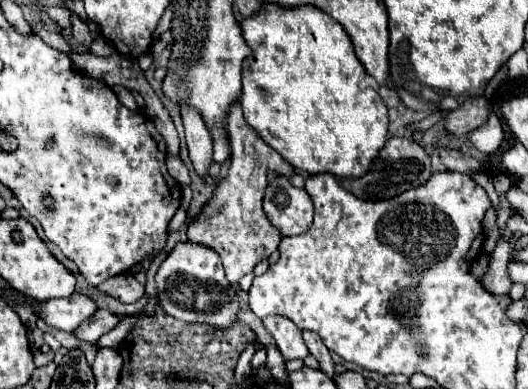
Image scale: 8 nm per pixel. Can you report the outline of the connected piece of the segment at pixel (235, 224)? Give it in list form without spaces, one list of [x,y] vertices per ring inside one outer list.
[[[239,103],[229,109],[227,123],[231,141],[229,175],[217,185],[215,195],[213,199],[209,199],[203,213],[191,219],[187,227],[187,239],[215,249],[221,257],[227,279],[231,283],[237,283],[243,275],[251,273],[259,261],[267,259],[273,251],[277,251],[281,243],[281,231],[269,223],[263,213],[261,201],[267,185],[267,173],[281,171],[281,167],[287,167],[287,171],[291,171],[293,175],[293,167],[245,123]]]

